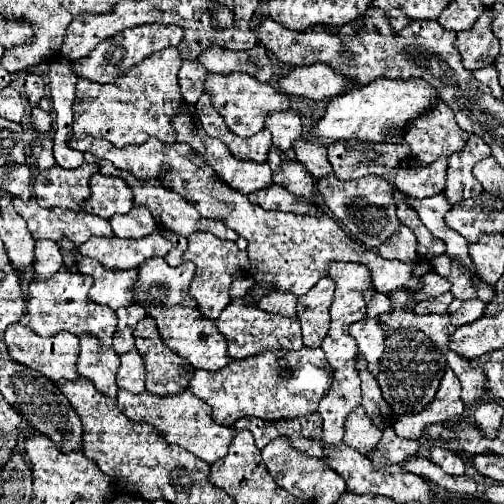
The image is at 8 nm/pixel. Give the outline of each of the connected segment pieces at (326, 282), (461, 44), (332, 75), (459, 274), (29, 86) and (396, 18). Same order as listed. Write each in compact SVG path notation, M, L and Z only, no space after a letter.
M324 277L306 295L298 297L296 315L302 321L302 335L306 347L320 347L330 327L330 303L334 299L334 281Z
M486 9L472 29L460 31L456 39L456 47L462 55L462 63L466 69L480 69L492 65L500 53L500 43L496 35L490 31L492 9Z
M312 63L312 65L304 65L304 67L292 67L286 77L278 79L278 85L286 95L304 97L304 99L312 99L312 101L322 101L328 97L342 95L346 91L348 83L354 83L354 81L348 79L346 75L336 73L328 63Z
M452 261L452 273L448 277L452 281L452 295L460 301L466 301L466 299L472 299L476 297L476 289L472 285L472 279L470 279L470 273L460 267L456 261Z
M36 73L26 75L26 95L28 95L28 101L30 101L32 107L36 107L40 103L40 97L44 95L44 89L46 89L46 83L40 75L36 75Z
M390 11L388 19L390 19L390 25L392 25L394 31L402 31L410 23L402 11Z

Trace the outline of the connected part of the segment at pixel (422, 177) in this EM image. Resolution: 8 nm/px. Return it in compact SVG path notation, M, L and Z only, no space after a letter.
M406 157L394 177L394 187L410 197L424 199L442 193L446 187L446 157L434 163L422 163L416 157Z

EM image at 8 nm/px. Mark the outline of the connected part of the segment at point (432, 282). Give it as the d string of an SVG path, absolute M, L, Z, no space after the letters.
M428 271L426 275L422 275L422 289L412 293L412 303L420 303L432 297L438 297L442 293L450 291L450 281L446 277L440 277L434 271Z

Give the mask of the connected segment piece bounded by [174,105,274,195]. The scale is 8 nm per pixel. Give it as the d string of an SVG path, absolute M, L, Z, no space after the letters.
M184 105L182 111L180 111L180 115L174 117L176 139L178 139L180 143L188 143L188 145L200 155L198 159L202 159L202 163L210 163L210 165L214 167L216 175L218 175L222 181L226 181L230 187L234 187L236 191L246 193L246 195L252 193L252 191L258 191L258 189L264 189L264 187L272 187L272 185L274 185L274 181L272 181L272 171L270 171L270 165L268 165L268 163L254 163L254 161L250 161L250 159L236 159L234 155L230 155L228 147L226 147L222 141L218 141L218 139L206 135L202 125L198 124L197 118L195 106Z

